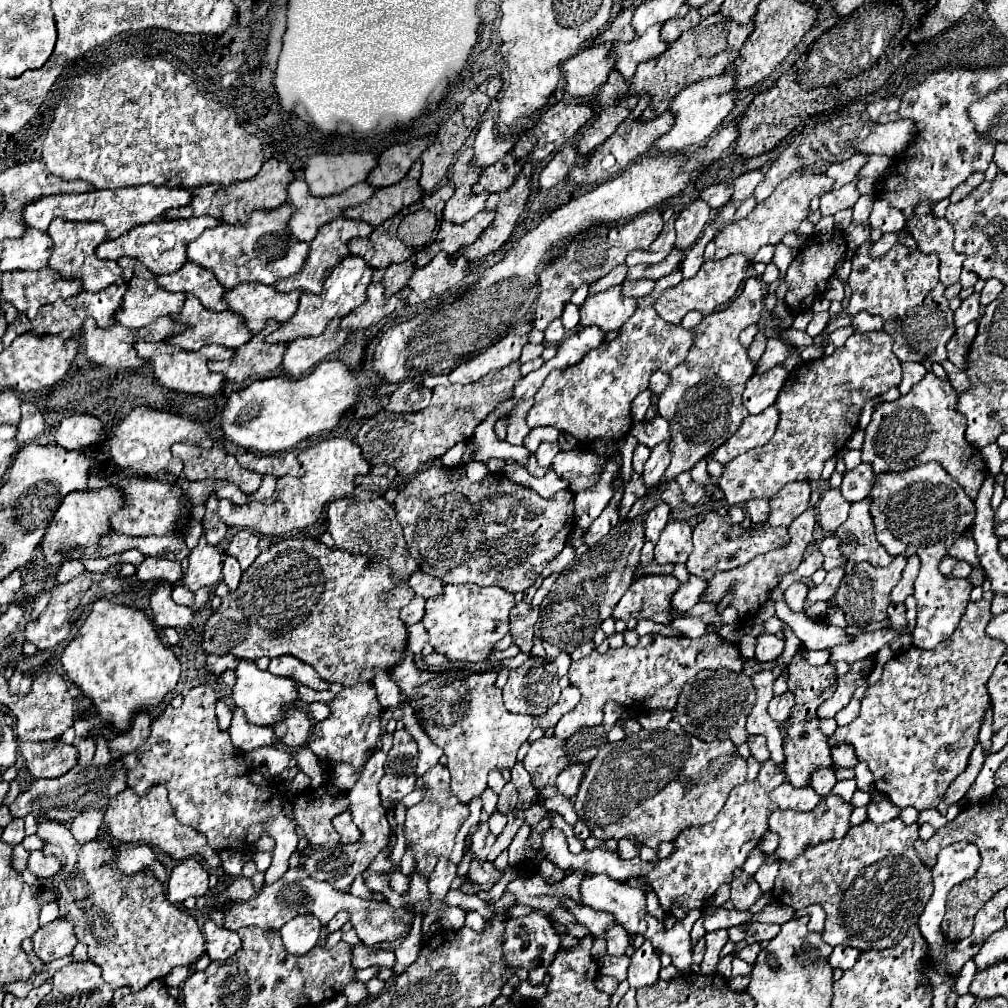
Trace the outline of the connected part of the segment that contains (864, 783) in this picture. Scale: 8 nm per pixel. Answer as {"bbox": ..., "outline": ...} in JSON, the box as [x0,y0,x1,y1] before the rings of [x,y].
{"bbox":[855,763,873,791],"outline":[[[859,763],[855,767],[855,781],[857,781],[859,791],[871,791],[873,789],[873,775],[865,763]]]}

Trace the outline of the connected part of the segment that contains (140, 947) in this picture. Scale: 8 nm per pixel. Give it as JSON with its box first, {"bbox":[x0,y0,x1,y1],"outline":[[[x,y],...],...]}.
{"bbox":[33,801,203,991],"outline":[[[40,801],[33,803],[33,815],[41,819],[37,835],[47,843],[43,853],[59,857],[63,865],[61,871],[53,877],[57,903],[61,905],[61,917],[73,923],[79,941],[89,947],[89,959],[101,967],[103,979],[111,983],[111,987],[129,987],[131,991],[141,991],[153,979],[167,977],[173,967],[191,965],[203,955],[203,937],[197,921],[189,911],[185,913],[169,903],[165,885],[161,881],[157,881],[151,873],[121,873],[115,869],[115,849],[103,847],[99,839],[79,845],[67,827],[59,825],[57,821],[47,821],[46,817],[40,815],[40,805]]]}

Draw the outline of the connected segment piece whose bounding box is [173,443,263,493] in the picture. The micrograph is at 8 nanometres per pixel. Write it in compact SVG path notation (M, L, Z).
M175 443L173 455L181 457L185 469L185 477L189 481L203 481L203 479L227 479L241 487L245 493L255 493L261 485L263 475L255 471L247 471L239 467L237 459L223 449L201 449L187 443Z

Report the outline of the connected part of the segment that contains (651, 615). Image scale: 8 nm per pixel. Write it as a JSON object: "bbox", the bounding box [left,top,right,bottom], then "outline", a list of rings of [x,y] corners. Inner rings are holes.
{"bbox":[613,575,679,625],"outline":[[[649,575],[643,579],[635,579],[627,593],[621,597],[619,605],[613,611],[615,619],[651,619],[663,625],[673,621],[671,617],[671,599],[679,589],[679,581],[671,577]]]}

